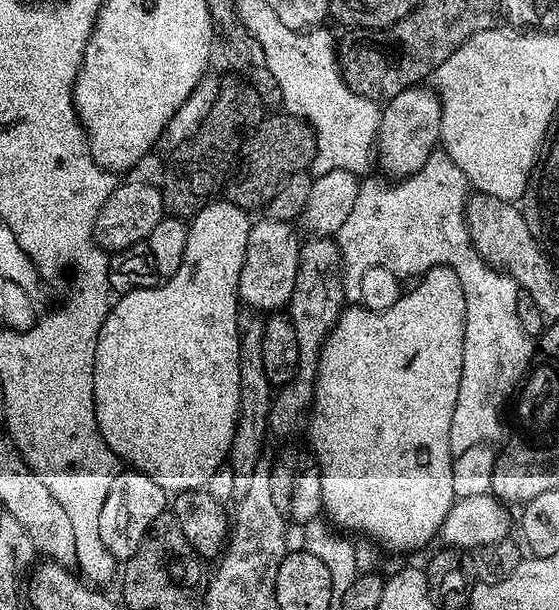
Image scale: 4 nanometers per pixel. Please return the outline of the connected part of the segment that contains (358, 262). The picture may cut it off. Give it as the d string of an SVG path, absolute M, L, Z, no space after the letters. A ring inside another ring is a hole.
M434 150L427 162L423 162L423 166L415 174L398 179L396 182L385 180L367 180L360 181L361 189L355 198L355 206L351 210L351 214L347 214L347 218L343 222L343 226L339 226L335 237L337 244L341 247L341 258L346 264L353 264L353 268L365 268L365 264L375 264L385 266L391 270L395 277L413 276L412 278L420 277L422 274L429 271L430 268L444 266L455 270L455 274L459 274L459 280L469 280L469 260L482 260L481 255L477 252L471 240L469 233L469 225L465 223L465 206L471 196L471 185L467 177L464 176L463 170L455 164L444 150Z

